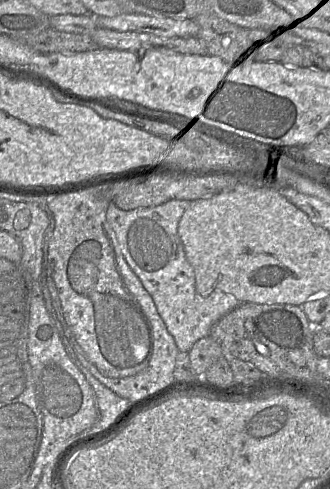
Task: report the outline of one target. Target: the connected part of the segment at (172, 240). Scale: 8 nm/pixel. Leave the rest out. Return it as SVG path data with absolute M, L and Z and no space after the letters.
M171 199L151 208L128 208L116 202L111 204L111 224L117 233L119 249L152 296L168 332L183 352L188 352L196 341L210 335L214 324L242 304L232 294L222 291L208 295L196 291L195 272L178 235L179 222L190 203Z

